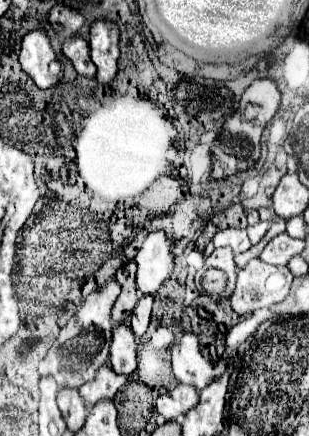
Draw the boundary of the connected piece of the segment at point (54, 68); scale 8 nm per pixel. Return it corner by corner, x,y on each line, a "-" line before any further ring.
34,27
24,35
20,49
20,65
40,89
56,85
64,75
62,63
58,61
44,27

